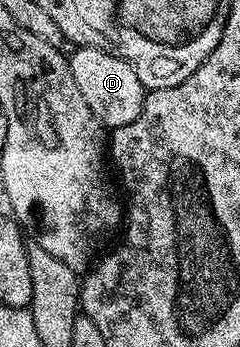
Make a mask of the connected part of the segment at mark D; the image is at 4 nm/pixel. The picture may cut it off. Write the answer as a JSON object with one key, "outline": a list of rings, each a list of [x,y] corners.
{"outline":[[[79,46],[68,55],[71,76],[87,100],[87,108],[105,128],[116,128],[131,124],[145,103],[147,93],[132,64],[122,55],[111,50],[100,50],[97,46]]]}

